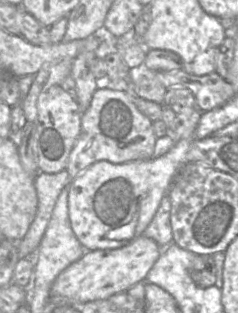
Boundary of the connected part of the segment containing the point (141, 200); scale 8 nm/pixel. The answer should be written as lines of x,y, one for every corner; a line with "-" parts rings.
194,137
175,141
173,147
160,157
142,161
114,164
106,160
98,161
72,179
69,184
68,211
71,227
85,251
117,249
135,241
144,232
169,191
179,170
188,162
187,155

